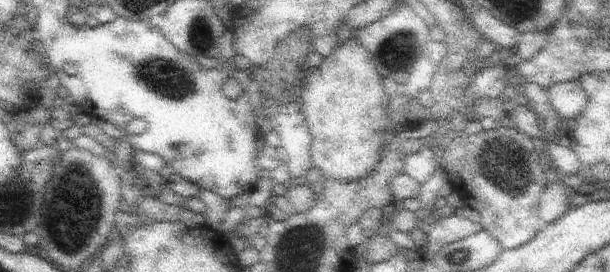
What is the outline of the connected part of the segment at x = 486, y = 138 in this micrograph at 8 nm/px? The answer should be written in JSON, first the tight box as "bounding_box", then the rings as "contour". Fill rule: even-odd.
{"bounding_box":[440,126,551,249],"contour":[[[504,126],[489,131],[483,129],[473,135],[453,134],[444,142],[443,149],[440,159],[448,182],[454,190],[462,189],[465,204],[478,210],[483,230],[492,234],[505,249],[515,249],[530,242],[547,225],[539,215],[539,202],[551,176],[539,163],[540,150],[534,148],[529,134]]]}

